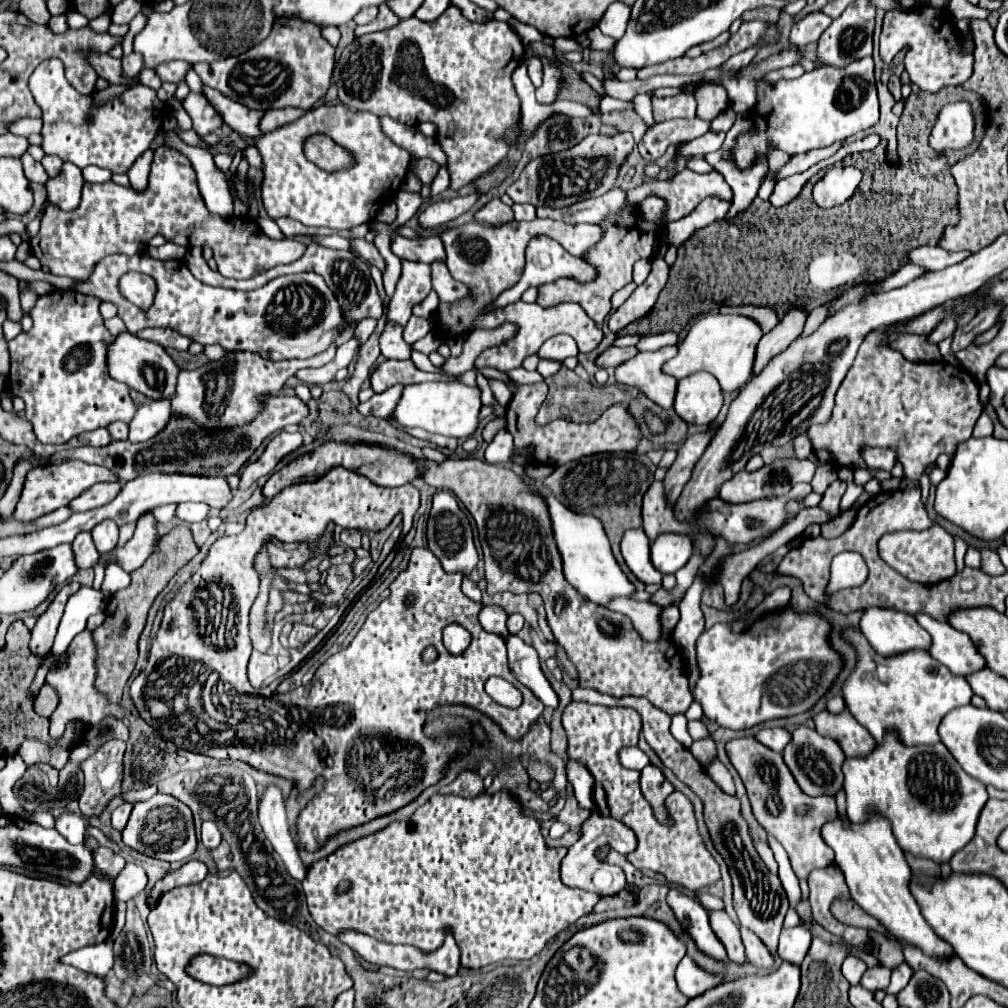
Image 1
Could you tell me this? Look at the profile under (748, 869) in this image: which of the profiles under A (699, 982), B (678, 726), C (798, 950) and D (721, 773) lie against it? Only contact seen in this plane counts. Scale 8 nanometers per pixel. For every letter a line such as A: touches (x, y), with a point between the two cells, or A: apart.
A: apart
B: touches (676, 738)
C: touches (778, 939)
D: touches (717, 784)

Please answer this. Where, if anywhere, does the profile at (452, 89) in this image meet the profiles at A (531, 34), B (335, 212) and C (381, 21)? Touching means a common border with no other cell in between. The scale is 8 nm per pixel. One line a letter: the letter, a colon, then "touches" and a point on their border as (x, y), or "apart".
A: touches (516, 34)
B: touches (358, 110)
C: touches (377, 31)

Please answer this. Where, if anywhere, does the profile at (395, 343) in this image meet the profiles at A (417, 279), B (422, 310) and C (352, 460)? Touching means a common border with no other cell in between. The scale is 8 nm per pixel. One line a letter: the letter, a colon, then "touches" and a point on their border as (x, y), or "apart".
A: touches (396, 324)
B: apart
C: apart

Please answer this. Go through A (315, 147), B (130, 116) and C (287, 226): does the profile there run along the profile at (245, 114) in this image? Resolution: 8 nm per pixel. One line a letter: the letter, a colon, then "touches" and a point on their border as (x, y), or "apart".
A: apart
B: apart
C: apart

